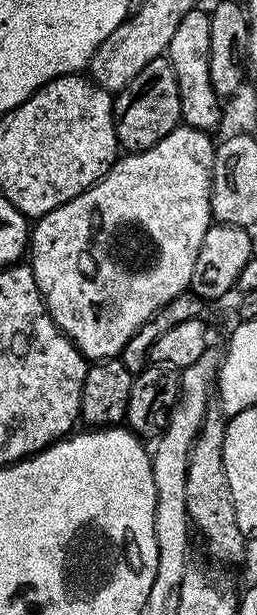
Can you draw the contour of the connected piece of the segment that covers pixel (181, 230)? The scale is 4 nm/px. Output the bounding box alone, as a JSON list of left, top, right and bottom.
[29,126,216,361]

